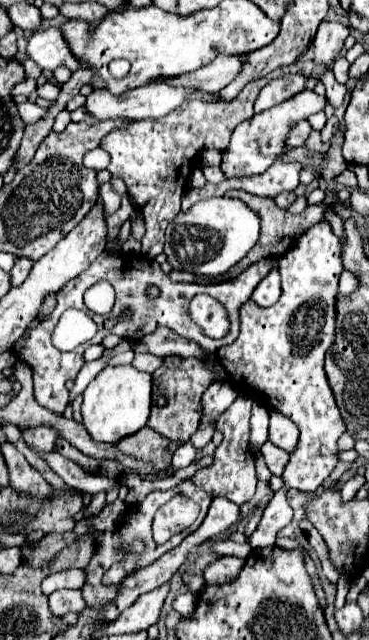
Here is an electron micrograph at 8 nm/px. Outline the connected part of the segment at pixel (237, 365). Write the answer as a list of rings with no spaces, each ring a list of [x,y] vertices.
[[[323,221],[309,229],[299,243],[279,259],[279,271],[283,287],[279,301],[267,309],[257,307],[251,299],[247,301],[241,307],[241,333],[237,341],[217,351],[231,385],[241,395],[271,401],[271,407],[287,415],[301,431],[299,445],[291,453],[283,473],[284,486],[274,493],[251,537],[253,549],[273,547],[277,531],[293,519],[293,509],[286,497],[289,489],[313,493],[329,477],[339,461],[337,439],[345,433],[345,423],[323,369],[325,353],[335,341],[337,281],[343,271],[341,247],[331,225]]]

